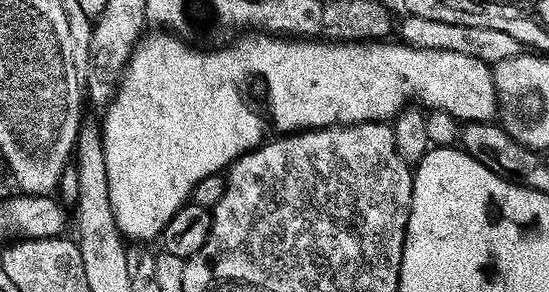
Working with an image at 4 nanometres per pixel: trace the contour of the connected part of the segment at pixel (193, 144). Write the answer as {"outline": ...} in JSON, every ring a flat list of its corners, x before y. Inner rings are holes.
{"outline":[[161,29,154,30,152,33,154,35,146,34,134,47,133,56,129,58,129,64,125,66,125,73,117,85,117,94,104,108,103,115,109,118,109,135,102,135,102,147,105,155,117,155,117,147,125,147,125,143,145,143,145,147,149,147,149,151,145,151,145,163,133,163,133,171,145,171,145,167,149,167,149,171,153,171,153,167,157,167,157,187,153,187,153,191,157,191,157,207,153,207,153,203,149,203,149,215,145,215,145,203,133,203,133,211,114,211,113,213,115,218,121,215,121,219,125,219,125,215,133,215,133,219,137,219,137,231,141,231,141,235,152,235,154,239,157,239,164,231,167,221,173,214,190,202,193,188,198,183,212,175,221,175,241,155,250,154,270,138,269,123,277,130,274,131,277,133,307,131,314,127,347,127,351,123,380,123,402,114,412,104,409,103,412,99,429,107,425,109,446,111,448,115,455,116,458,121,470,123,492,120,499,111,497,86,493,80,490,64,479,61,475,57,467,57,467,53,451,53,443,49,419,49,409,46,404,41,396,41,397,43,389,43,393,41,318,41,268,33,241,33,232,41,226,42,216,49,205,49,205,52,201,52,200,46,190,45,186,40,172,33,166,33],[413,67,417,67,419,74,425,75,425,91,421,87,417,87,412,95,411,92,405,90,409,87,409,74,412,73]]}

